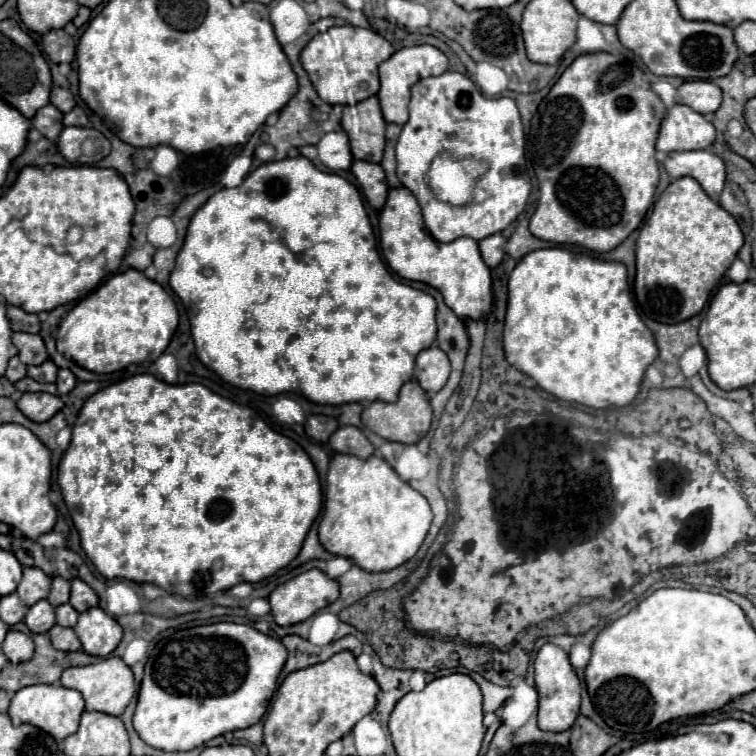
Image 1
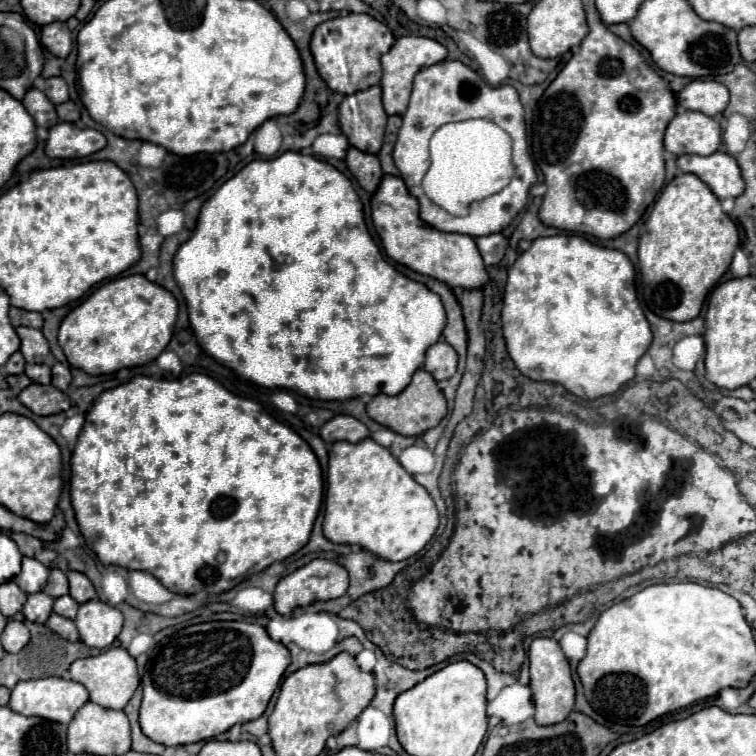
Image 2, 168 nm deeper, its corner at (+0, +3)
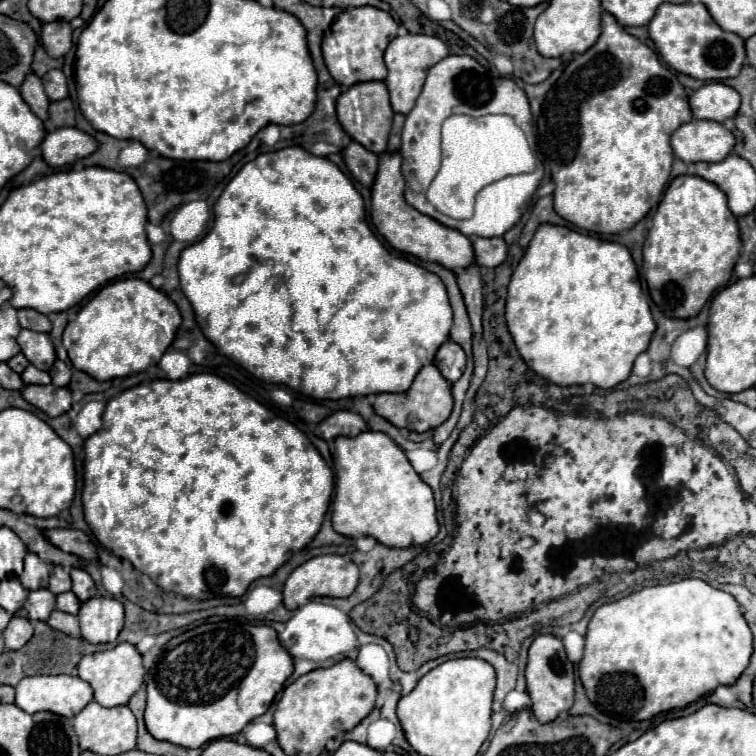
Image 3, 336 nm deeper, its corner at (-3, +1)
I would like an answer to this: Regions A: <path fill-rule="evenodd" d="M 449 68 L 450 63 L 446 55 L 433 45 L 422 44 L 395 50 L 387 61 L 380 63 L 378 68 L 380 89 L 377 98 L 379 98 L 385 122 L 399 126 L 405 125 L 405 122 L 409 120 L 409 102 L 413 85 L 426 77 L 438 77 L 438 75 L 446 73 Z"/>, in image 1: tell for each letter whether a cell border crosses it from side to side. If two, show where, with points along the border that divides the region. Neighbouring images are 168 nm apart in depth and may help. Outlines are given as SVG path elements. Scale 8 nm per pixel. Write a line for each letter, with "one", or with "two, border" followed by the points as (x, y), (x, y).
A: one

